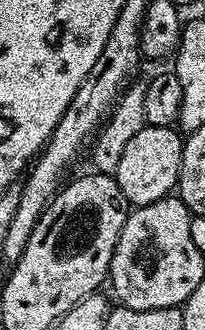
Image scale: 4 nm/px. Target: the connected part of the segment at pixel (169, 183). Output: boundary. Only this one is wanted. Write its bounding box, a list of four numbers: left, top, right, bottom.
[115,125,185,207]

